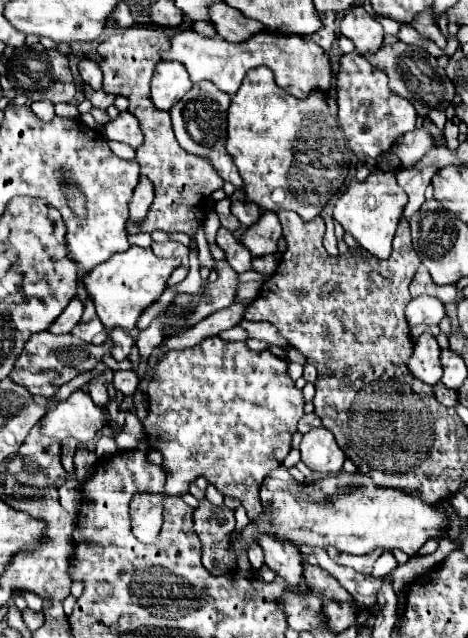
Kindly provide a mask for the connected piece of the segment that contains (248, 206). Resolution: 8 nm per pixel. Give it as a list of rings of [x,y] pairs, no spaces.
[[[236,189],[234,195],[230,195],[230,203],[232,203],[232,215],[246,227],[254,225],[260,217],[260,209],[258,205],[250,203],[250,201],[244,201],[242,197],[242,189]]]

